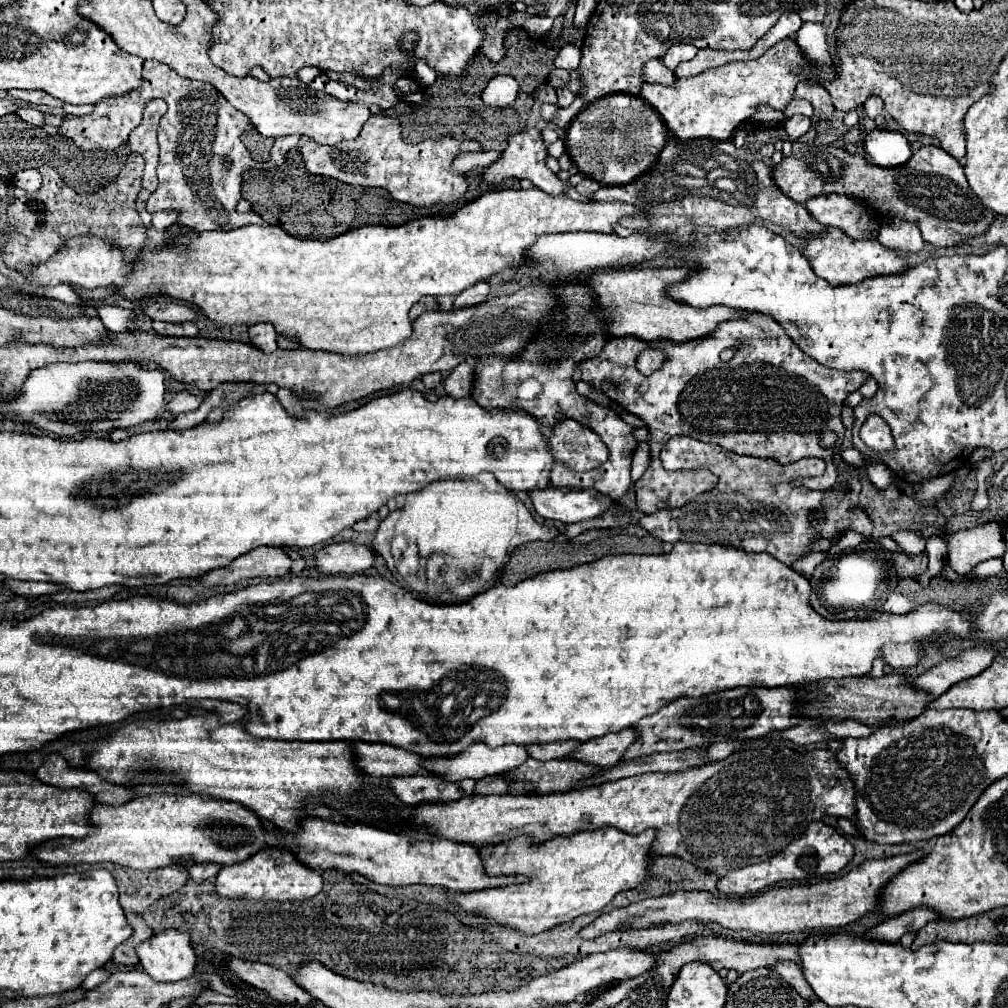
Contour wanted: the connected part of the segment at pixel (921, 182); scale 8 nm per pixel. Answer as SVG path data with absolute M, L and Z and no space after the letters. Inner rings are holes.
M934 144L922 146L904 166L890 170L866 164L862 154L852 156L844 148L802 148L782 158L780 164L774 164L772 178L788 198L800 204L808 198L834 192L864 202L884 218L914 222L922 230L922 238L940 248L956 246L968 238L984 234L994 218L994 214L978 202L974 190L970 190L960 162Z

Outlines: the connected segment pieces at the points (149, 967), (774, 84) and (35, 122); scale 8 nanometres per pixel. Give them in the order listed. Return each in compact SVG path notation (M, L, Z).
M176 928L156 932L154 936L150 936L148 940L144 940L142 944L136 946L136 954L140 958L142 970L158 982L174 982L174 980L190 978L196 972L196 968L194 968L196 956L194 956L194 950L190 946L190 936L186 932L176 930Z
M786 38L774 44L766 54L748 62L732 62L720 68L710 68L694 78L676 78L670 86L642 84L640 98L644 98L664 120L666 128L678 140L692 138L712 138L728 140L748 120L760 102L768 102L774 110L784 110L792 100L794 88L800 82L796 74L790 72L792 66L802 66L804 56L800 54L794 40Z
M20 106L16 112L24 122L32 124L32 126L44 126L44 112L32 108L32 106Z

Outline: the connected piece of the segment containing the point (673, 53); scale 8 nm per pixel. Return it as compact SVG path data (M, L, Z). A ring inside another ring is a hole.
M674 44L670 46L670 50L666 52L666 56L662 58L664 66L668 66L670 70L676 70L676 66L682 62L682 60L690 60L694 58L698 52L696 46L690 46L690 44Z

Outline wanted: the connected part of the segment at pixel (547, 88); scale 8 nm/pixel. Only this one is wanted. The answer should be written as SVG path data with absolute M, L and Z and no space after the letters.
M540 84L536 90L534 90L534 94L532 94L538 102L542 102L542 104L558 104L556 102L556 90L550 86L550 84Z

